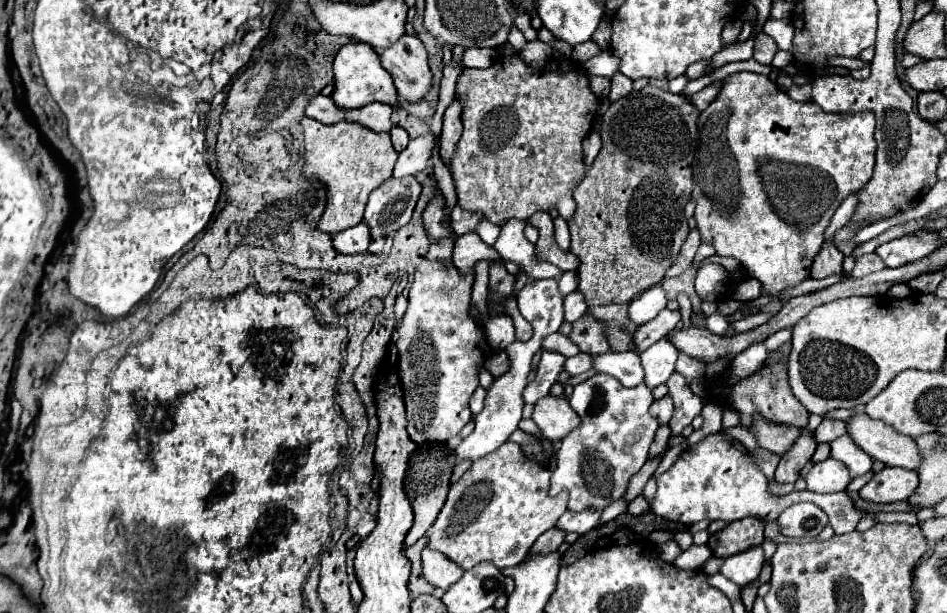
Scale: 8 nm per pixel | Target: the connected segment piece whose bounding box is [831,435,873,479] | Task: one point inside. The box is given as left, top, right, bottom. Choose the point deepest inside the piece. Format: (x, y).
(858, 462)

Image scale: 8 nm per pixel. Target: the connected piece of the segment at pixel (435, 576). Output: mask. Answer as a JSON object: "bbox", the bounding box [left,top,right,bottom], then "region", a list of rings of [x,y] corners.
{"bbox":[421,547,463,591],"region":[[[425,547],[421,557],[423,557],[423,577],[433,587],[447,591],[463,575],[463,569],[459,569],[457,563],[453,563],[451,559],[441,555],[439,551]]]}

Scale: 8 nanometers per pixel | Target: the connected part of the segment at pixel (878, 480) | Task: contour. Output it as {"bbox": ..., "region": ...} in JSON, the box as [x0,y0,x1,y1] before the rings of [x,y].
{"bbox":[859,467,919,503],"region":[[[885,467],[875,473],[873,479],[859,491],[859,497],[869,503],[895,503],[907,501],[919,483],[917,471],[907,471],[903,467]]]}

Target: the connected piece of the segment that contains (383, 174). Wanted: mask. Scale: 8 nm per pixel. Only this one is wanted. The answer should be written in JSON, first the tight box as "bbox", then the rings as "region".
{"bbox":[301,117,397,235],"region":[[[303,117],[301,125],[305,133],[303,173],[307,177],[323,179],[329,189],[327,209],[317,227],[329,235],[345,231],[347,227],[355,227],[359,221],[363,221],[369,193],[393,175],[397,151],[391,145],[389,133],[373,133],[363,125],[347,121],[323,125],[311,117]]]}

